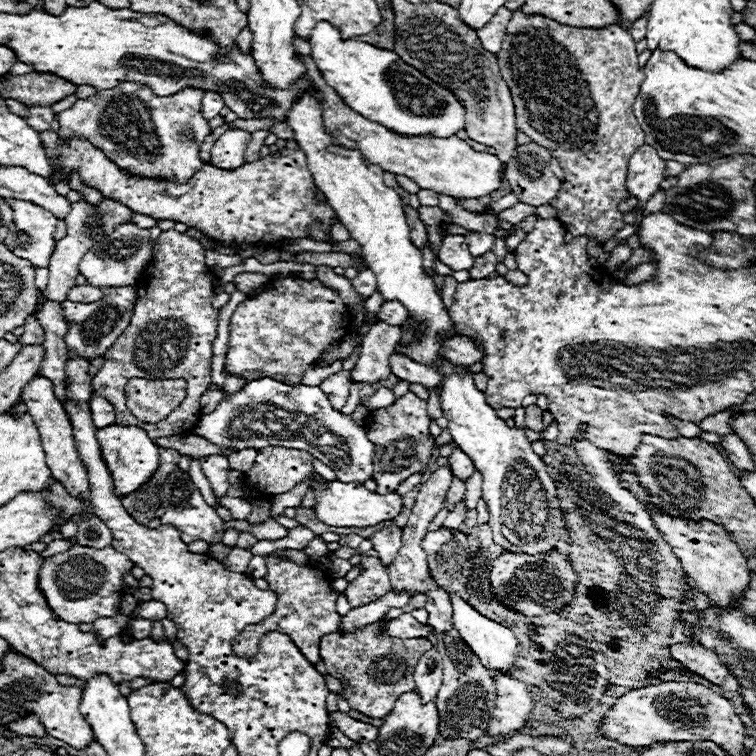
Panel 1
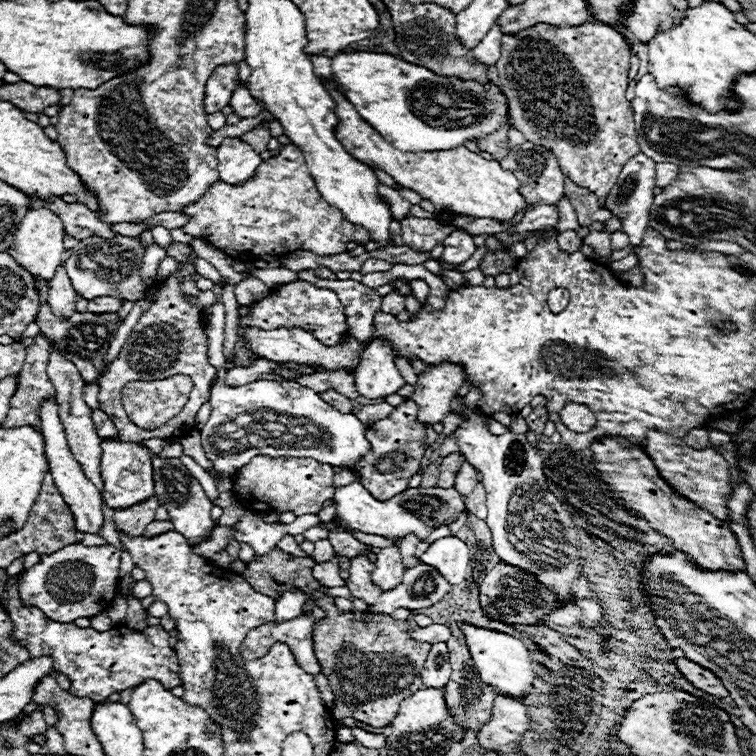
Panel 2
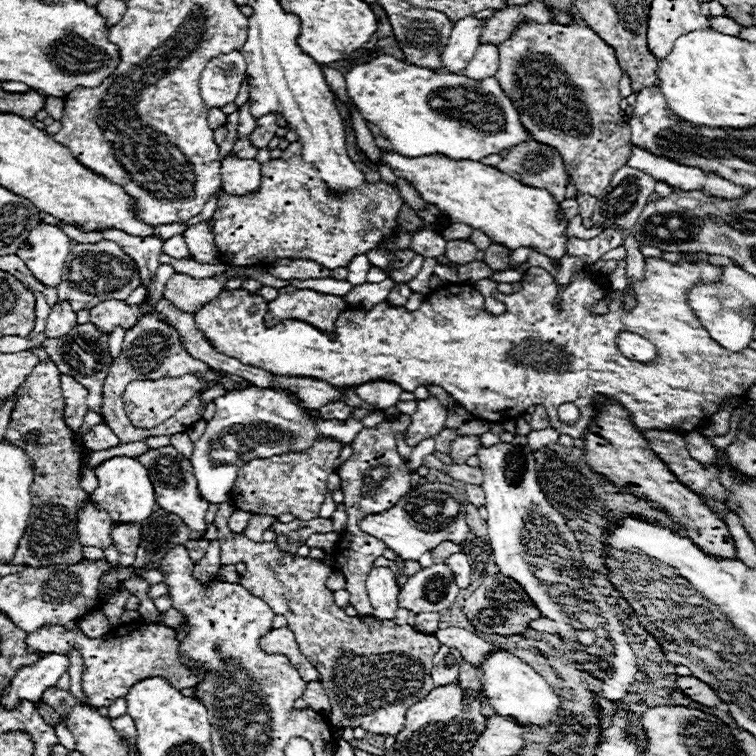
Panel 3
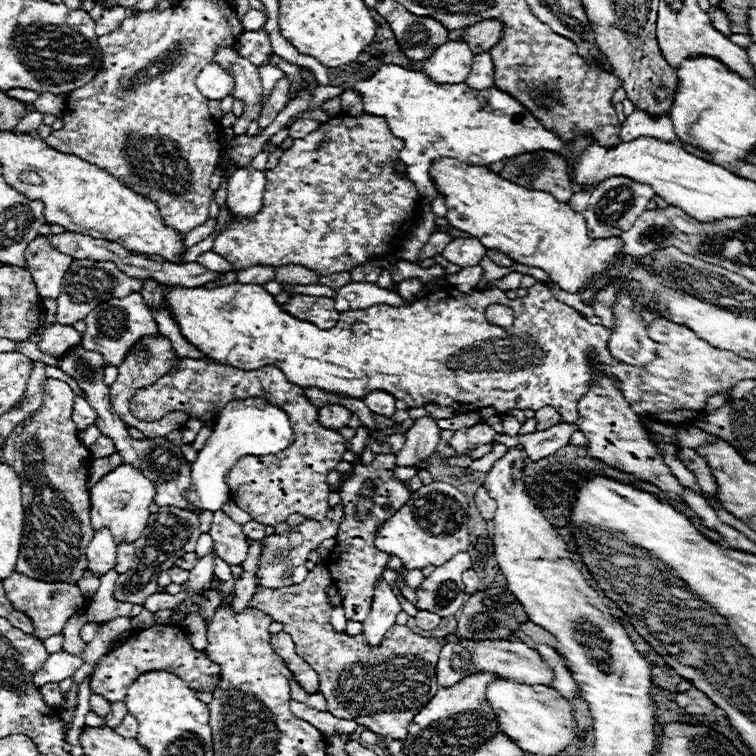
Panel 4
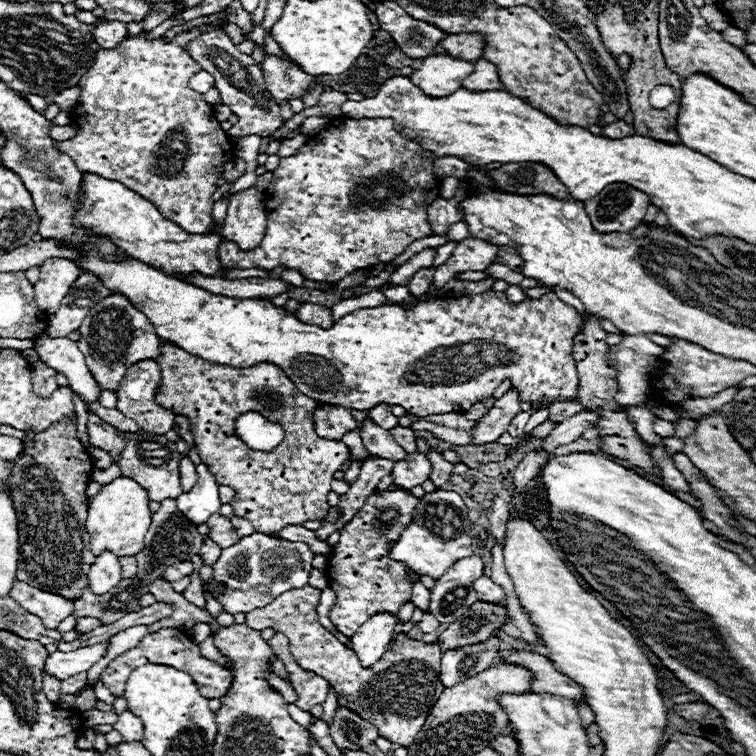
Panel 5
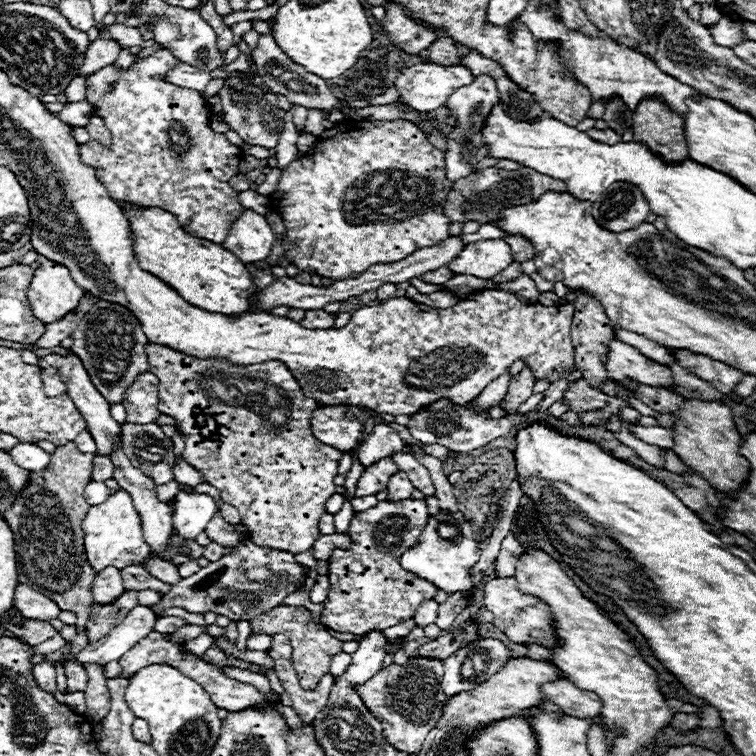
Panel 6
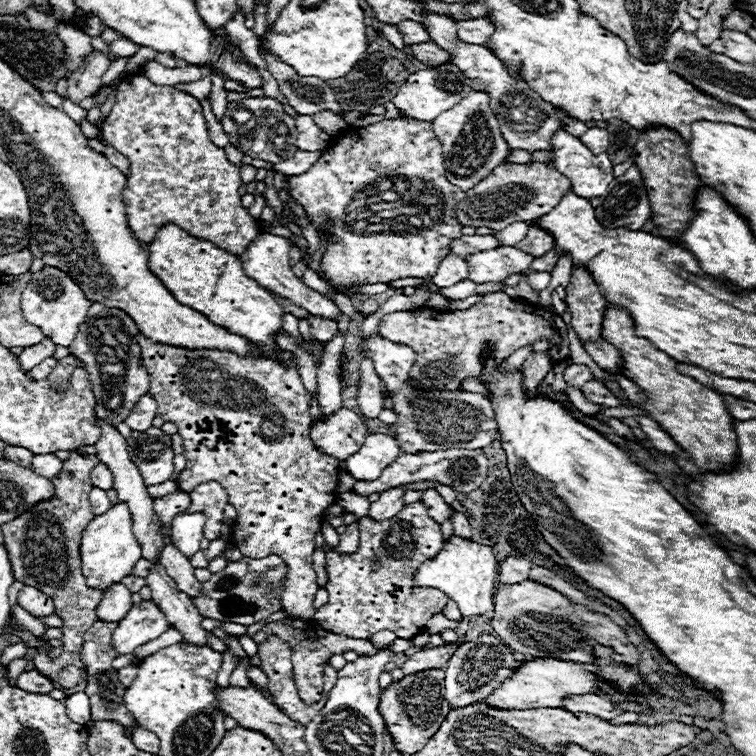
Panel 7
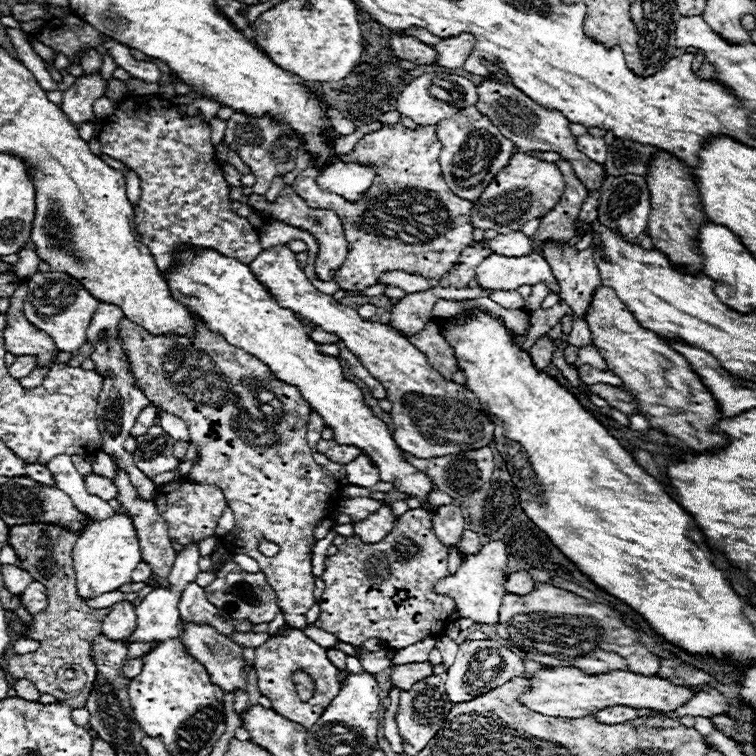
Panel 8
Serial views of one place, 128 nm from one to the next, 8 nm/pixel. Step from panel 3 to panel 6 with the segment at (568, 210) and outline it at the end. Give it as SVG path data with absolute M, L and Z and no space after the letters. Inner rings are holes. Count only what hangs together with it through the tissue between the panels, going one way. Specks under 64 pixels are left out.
M616 182L608 186L602 198L592 202L594 220L610 232L624 232L638 226L646 220L648 212L650 206L640 194L640 188L628 182Z

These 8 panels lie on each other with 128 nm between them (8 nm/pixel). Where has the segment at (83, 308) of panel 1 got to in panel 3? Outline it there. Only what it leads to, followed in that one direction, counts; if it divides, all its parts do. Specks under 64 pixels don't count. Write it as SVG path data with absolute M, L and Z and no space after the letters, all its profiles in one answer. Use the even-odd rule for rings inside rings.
M92 322L76 324L72 328L72 332L62 338L46 338L44 348L46 348L48 356L56 362L56 366L62 374L72 374L72 378L76 378L76 382L84 384L84 388L88 390L88 406L92 410L100 412L102 384L104 384L104 378L112 364L112 358L108 352L108 334L100 332Z

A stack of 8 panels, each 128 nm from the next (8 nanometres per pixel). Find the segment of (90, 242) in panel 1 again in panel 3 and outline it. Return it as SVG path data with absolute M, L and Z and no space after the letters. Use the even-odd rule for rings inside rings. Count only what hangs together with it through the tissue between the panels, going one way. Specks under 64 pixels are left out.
M217 194L210 197L210 200L208 200L208 202L205 204L202 212L199 215L189 219L184 224L187 226L191 226L209 220L213 216L216 208L217 208ZM56 302L52 306L52 312L48 314L48 322L46 322L46 336L48 338L60 338L64 334L68 334L68 330L72 330L72 326L76 326L76 312L72 310L70 302Z

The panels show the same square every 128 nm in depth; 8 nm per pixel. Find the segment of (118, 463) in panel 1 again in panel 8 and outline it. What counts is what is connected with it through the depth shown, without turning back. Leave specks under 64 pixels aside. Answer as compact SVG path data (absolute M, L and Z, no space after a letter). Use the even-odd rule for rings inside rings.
M114 514L108 520L94 520L88 530L84 530L72 550L76 586L82 598L96 598L100 594L118 590L120 586L132 582L130 574L138 562L142 562L140 546L136 538L134 524L126 514Z

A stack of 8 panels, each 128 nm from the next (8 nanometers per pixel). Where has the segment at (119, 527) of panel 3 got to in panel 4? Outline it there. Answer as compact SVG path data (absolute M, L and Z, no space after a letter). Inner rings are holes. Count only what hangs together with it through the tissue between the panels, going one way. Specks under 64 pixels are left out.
M118 544L118 556L116 556L116 570L118 572L124 572L130 568L130 564L134 562L134 554L136 554L136 548L134 544Z

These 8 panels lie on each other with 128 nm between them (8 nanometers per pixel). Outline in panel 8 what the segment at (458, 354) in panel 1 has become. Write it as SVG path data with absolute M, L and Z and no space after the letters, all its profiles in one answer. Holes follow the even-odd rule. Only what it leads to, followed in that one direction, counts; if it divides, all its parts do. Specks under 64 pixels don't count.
M384 502L380 510L370 514L360 524L354 524L354 536L362 538L362 542L380 542L388 530L392 530L396 516L392 514L392 504Z

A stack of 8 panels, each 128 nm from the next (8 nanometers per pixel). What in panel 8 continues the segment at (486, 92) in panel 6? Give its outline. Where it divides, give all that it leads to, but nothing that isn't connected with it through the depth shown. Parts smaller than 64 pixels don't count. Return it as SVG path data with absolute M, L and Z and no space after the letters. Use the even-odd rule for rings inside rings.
M466 106L458 110L452 118L438 122L436 134L442 144L440 164L444 170L444 180L448 182L450 190L460 198L478 198L488 182L508 164L514 154L512 142L504 138L500 130L496 130L496 126L476 106Z

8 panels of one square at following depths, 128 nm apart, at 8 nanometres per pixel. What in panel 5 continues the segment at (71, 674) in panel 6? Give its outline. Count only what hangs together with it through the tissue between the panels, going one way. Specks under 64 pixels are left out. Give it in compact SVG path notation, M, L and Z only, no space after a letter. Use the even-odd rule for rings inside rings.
M76 674L68 680L62 680L62 694L78 694L86 688L86 674Z

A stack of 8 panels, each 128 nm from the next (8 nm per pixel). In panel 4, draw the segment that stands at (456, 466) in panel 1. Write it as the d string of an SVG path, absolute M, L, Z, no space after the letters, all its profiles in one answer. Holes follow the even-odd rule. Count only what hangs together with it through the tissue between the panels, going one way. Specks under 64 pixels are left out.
M480 486L480 488L476 490L476 494L474 494L474 502L476 502L476 506L478 506L478 510L480 510L482 518L492 520L494 510L496 510L496 502L488 496L488 492L486 492L482 486Z

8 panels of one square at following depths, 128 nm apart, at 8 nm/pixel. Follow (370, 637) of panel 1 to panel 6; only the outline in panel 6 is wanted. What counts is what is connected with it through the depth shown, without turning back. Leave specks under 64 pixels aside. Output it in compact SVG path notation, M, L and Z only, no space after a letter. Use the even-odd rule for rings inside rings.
M214 514L214 518L208 522L206 534L208 534L210 540L214 540L216 544L220 544L220 546L224 546L224 548L236 546L236 544L240 542L234 526L228 524L220 514ZM276 606L270 612L264 612L256 616L250 624L252 634L286 634L292 644L292 662L300 678L300 686L312 688L316 682L330 670L332 656L340 652L340 640L330 636L320 624L316 624L310 616L310 610L306 606ZM412 656L408 664L390 664L380 668L374 680L356 684L356 692L360 694L364 706L368 706L368 710L382 722L384 738L396 750L408 754L418 752L426 734L432 726L436 726L446 702L446 694L440 686L442 674L442 660Z

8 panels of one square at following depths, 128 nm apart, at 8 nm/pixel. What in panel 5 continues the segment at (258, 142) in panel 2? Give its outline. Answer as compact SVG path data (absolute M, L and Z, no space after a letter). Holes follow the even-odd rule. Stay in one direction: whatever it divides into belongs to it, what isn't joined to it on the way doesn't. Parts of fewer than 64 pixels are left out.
M270 54L264 56L262 72L266 88L270 96L276 100L276 104L282 104L290 98L302 98L306 88L312 84L312 76Z

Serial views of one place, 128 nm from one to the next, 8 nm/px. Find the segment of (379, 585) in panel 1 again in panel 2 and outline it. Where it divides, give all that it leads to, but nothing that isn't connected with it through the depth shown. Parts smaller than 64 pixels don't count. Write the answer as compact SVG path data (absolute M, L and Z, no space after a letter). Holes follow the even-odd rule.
M368 556L352 558L352 564L350 564L350 570L348 570L350 576L346 580L350 594L354 598L364 600L368 606L376 604L376 600L382 594L382 590L372 582L372 570L374 570L374 564L368 560Z

